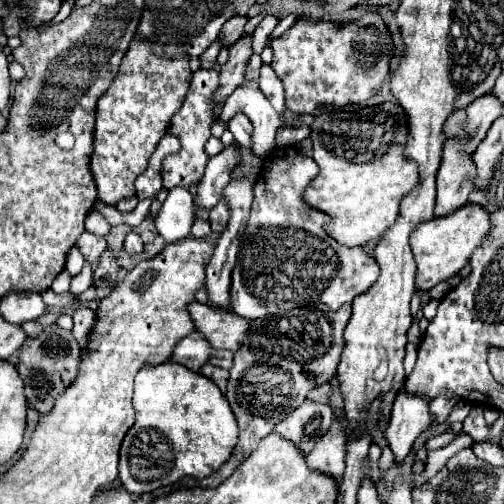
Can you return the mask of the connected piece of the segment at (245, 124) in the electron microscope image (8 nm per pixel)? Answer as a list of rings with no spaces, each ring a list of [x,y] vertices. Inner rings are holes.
[[[241,112],[235,114],[235,116],[229,120],[229,130],[231,130],[231,134],[235,136],[235,140],[237,140],[241,146],[245,146],[245,148],[251,146],[253,124],[247,120],[247,116],[243,116]]]

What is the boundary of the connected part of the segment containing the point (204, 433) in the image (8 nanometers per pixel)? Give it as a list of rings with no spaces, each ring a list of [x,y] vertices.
[[[181,364],[141,368],[133,392],[135,424],[121,444],[119,480],[131,494],[155,494],[181,478],[207,478],[229,460],[239,426],[221,390]]]

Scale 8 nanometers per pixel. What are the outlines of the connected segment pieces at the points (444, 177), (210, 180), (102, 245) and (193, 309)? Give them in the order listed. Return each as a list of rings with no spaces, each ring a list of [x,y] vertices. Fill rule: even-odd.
[[[465,110],[455,112],[447,126],[447,142],[443,152],[443,162],[437,174],[437,204],[435,204],[435,216],[447,216],[455,212],[457,208],[465,206],[467,196],[473,190],[473,178],[475,178],[475,166],[471,156],[463,152],[463,142],[457,142],[453,134],[459,132],[459,124],[463,122]]]
[[[227,146],[221,154],[209,158],[197,194],[193,198],[195,214],[199,210],[211,210],[221,200],[223,188],[231,180],[231,172],[237,164],[239,164],[239,152],[233,146]]]
[[[83,232],[83,236],[77,238],[75,246],[79,248],[79,252],[95,266],[99,262],[99,256],[101,252],[107,248],[107,242],[103,236],[95,236],[91,232]]]
[[[193,300],[187,306],[195,330],[199,330],[211,348],[225,348],[231,352],[237,352],[241,348],[241,340],[247,332],[249,320],[243,320],[235,312],[219,312],[209,308],[207,304],[201,304]]]

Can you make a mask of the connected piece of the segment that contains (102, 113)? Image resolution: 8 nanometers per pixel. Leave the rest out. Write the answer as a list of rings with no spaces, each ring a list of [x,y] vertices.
[[[133,40],[121,60],[115,80],[97,104],[91,170],[97,182],[99,200],[109,206],[115,206],[121,198],[135,196],[135,178],[147,168],[159,140],[167,134],[171,116],[179,110],[189,90],[189,58],[181,56],[171,62],[159,58],[153,50],[153,42]]]

